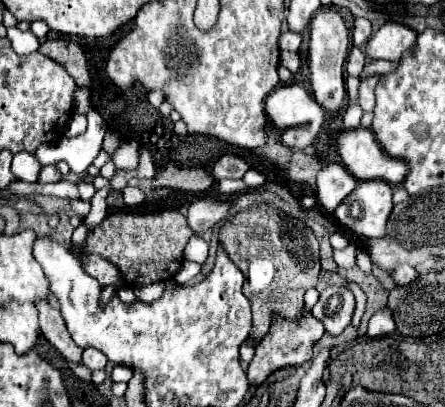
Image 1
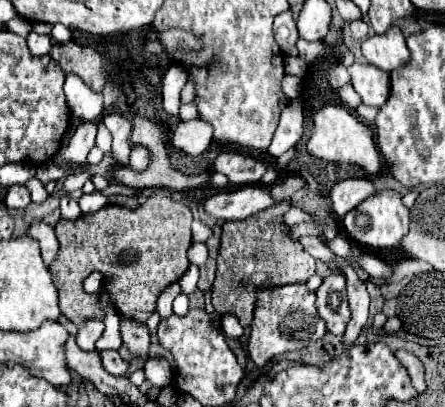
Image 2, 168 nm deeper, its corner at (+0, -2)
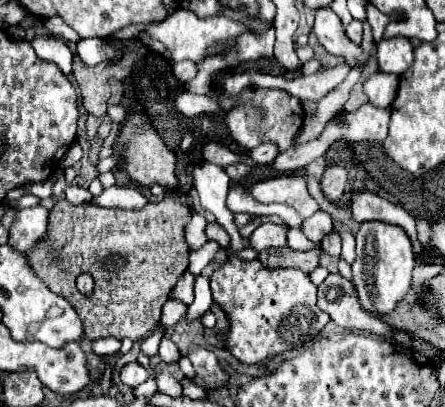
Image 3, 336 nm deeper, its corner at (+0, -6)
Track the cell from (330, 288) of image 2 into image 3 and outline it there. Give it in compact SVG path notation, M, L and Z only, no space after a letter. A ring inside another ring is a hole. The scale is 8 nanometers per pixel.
M328 274L328 278L318 286L318 308L330 314L330 318L340 328L368 330L384 336L386 340L392 340L390 324L374 318L374 314L366 314L366 310L358 306L354 284L344 280L340 274Z

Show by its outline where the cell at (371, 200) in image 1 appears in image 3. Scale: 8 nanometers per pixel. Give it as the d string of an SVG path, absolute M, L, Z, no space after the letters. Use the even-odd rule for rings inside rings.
M362 222L358 226L356 260L352 264L352 274L354 274L354 286L358 290L358 298L360 298L360 304L364 310L368 310L374 316L392 312L410 288L410 278L412 278L414 266L416 266L416 260L414 260L412 242L410 242L410 238L406 238L406 232L400 226L390 226L388 222Z

